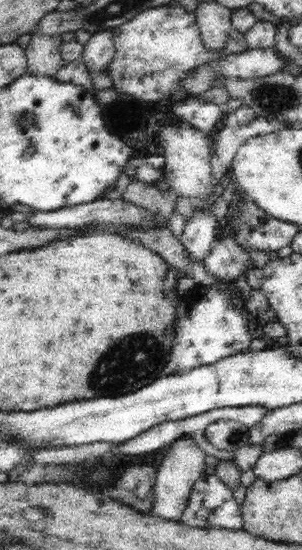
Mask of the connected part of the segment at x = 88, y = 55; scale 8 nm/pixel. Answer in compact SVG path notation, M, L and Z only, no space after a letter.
M112 28L100 29L85 43L82 61L90 73L98 73L110 66L114 53Z

